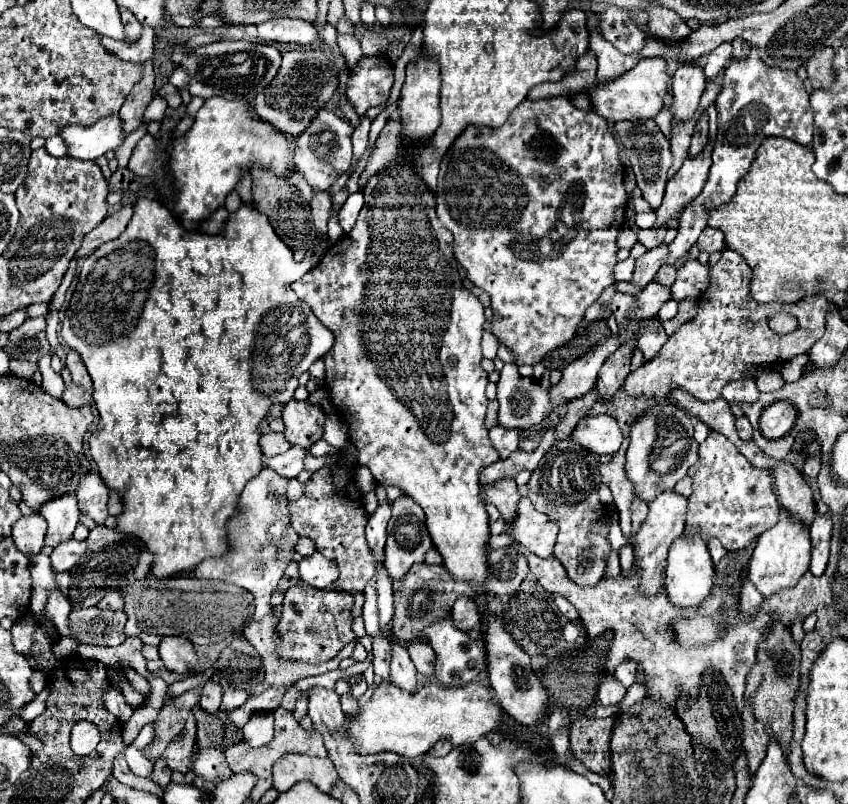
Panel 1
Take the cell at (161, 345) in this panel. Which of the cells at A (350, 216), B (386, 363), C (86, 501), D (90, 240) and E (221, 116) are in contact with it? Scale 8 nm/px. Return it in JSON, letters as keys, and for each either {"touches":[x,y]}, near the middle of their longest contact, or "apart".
{"A":"apart","B":{"touches":[312,310]},"C":{"touches":[103,480]},"D":{"touches":[115,237]},"E":{"touches":[178,218]}}

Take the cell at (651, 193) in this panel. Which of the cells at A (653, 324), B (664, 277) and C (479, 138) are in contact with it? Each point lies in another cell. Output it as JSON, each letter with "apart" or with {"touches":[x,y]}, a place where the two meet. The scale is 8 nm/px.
{"A":"apart","B":"apart","C":{"touches":[615,136]}}

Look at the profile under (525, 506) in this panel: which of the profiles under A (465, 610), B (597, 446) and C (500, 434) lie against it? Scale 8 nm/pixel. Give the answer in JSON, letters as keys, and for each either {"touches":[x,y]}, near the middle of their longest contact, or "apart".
{"A":"apart","B":"apart","C":"apart"}

